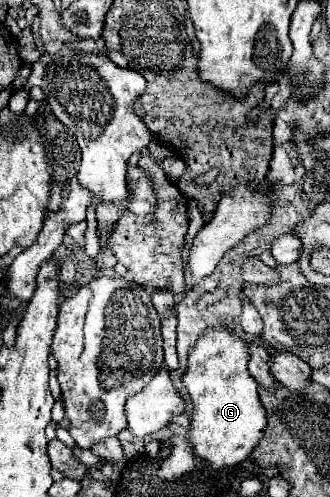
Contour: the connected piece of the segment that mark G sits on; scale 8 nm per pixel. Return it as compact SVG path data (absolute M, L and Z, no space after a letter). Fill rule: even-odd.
M208 330L196 346L190 350L188 358L188 370L182 376L182 384L186 392L190 394L190 400L194 404L190 428L188 428L188 442L192 452L202 460L202 470L218 472L224 468L234 468L242 460L250 456L250 452L256 448L256 444L262 440L266 430L266 412L264 406L258 400L258 384L248 372L248 350L242 338L236 338L230 334L230 330Z

